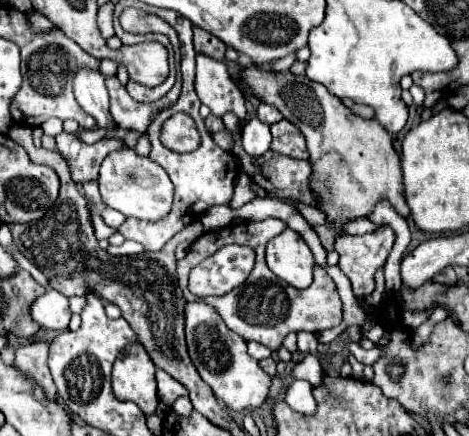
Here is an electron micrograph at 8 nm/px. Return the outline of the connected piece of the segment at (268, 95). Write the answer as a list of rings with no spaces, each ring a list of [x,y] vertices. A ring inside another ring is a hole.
[[[248,65],[246,69],[242,69],[242,79],[240,79],[246,89],[258,97],[260,101],[280,109],[280,113],[284,115],[284,119],[288,119],[290,123],[294,123],[302,135],[306,137],[306,145],[308,145],[308,153],[312,159],[312,165],[316,167],[316,183],[312,183],[312,187],[320,189],[324,185],[328,185],[328,207],[320,207],[320,211],[324,211],[328,215],[330,221],[334,223],[344,223],[356,217],[366,217],[368,211],[372,211],[374,203],[380,197],[388,197],[390,203],[394,205],[394,209],[402,215],[408,217],[408,205],[404,201],[402,195],[402,169],[400,169],[400,157],[396,153],[396,149],[392,147],[392,139],[388,135],[388,131],[384,131],[384,127],[380,127],[380,123],[376,123],[376,119],[362,119],[358,115],[352,113],[352,109],[348,109],[336,95],[332,95],[324,85],[308,81],[306,75],[294,75],[292,71],[272,71],[272,69],[264,69],[258,65]]]

